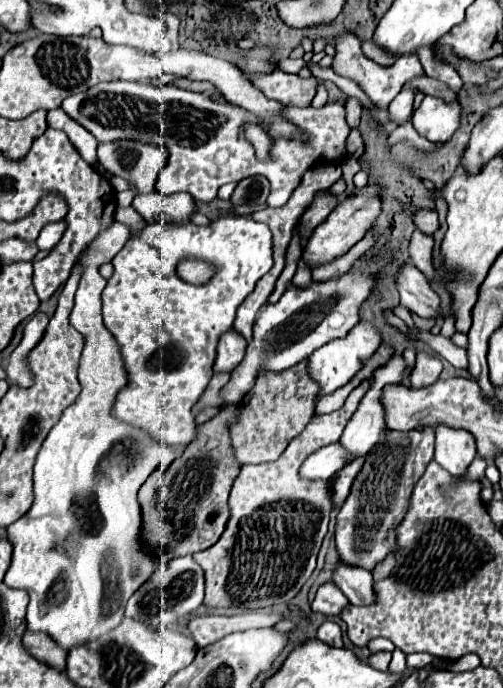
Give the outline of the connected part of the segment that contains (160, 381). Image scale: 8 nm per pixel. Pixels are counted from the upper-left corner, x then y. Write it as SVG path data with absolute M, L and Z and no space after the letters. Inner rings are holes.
M249 215L219 217L209 225L171 225L155 221L139 231L137 237L131 237L111 263L115 273L103 291L103 321L121 343L123 361L129 371L129 383L119 391L115 401L115 417L149 431L167 445L189 445L197 435L197 423L191 409L213 377L217 341L221 333L231 329L237 307L255 289L255 283L273 267L271 231L265 223L253 221ZM183 257L201 257L213 261L221 269L207 285L195 287L183 283L175 273L175 267Z

